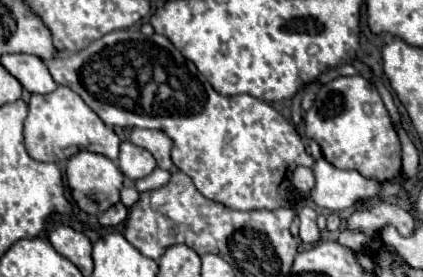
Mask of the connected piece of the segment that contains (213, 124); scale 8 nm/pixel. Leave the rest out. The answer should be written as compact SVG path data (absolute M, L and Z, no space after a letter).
M113 30L75 54L43 60L43 64L57 84L69 86L77 92L107 126L153 128L163 130L169 138L173 138L173 164L193 178L203 196L223 202L233 210L273 210L279 206L291 208L291 196L281 186L281 180L287 170L295 170L295 166L309 166L309 154L305 152L305 144L295 126L291 126L273 106L259 98L249 94L227 98L215 92L195 64L187 60L167 36L145 36L139 30Z

